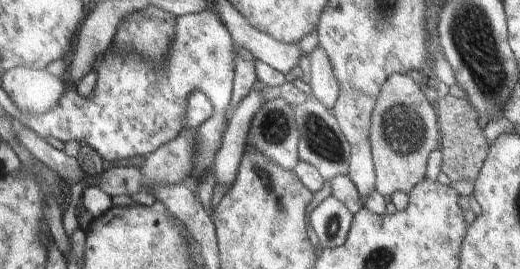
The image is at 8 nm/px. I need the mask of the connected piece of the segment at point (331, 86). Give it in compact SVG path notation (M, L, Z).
M319 45L310 55L310 74L307 77L316 96L334 111L340 98L340 81L336 76L328 51Z

